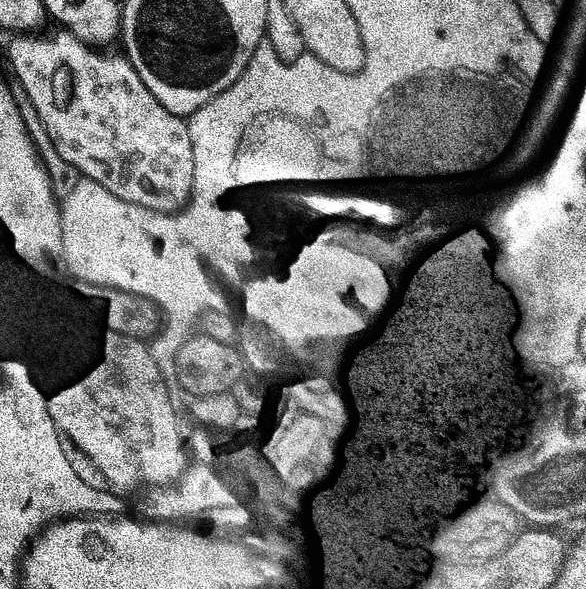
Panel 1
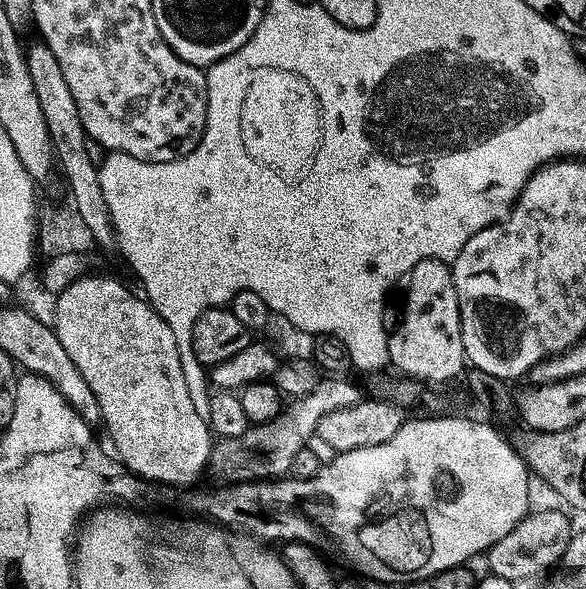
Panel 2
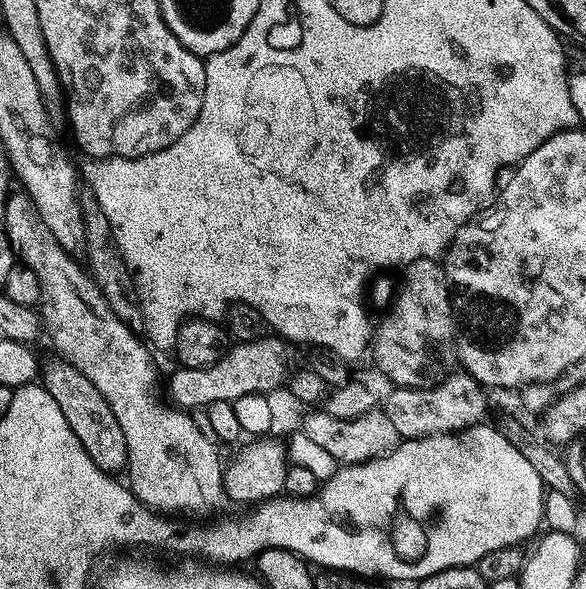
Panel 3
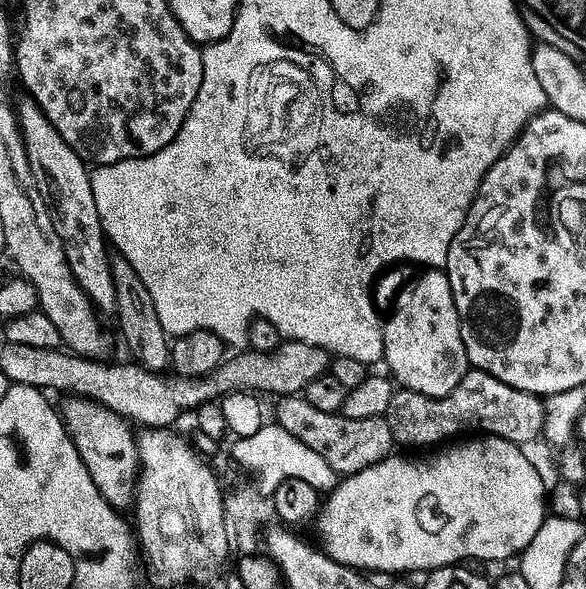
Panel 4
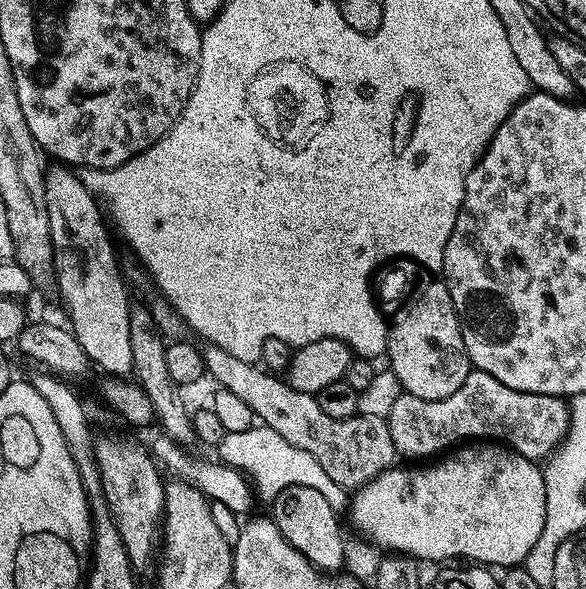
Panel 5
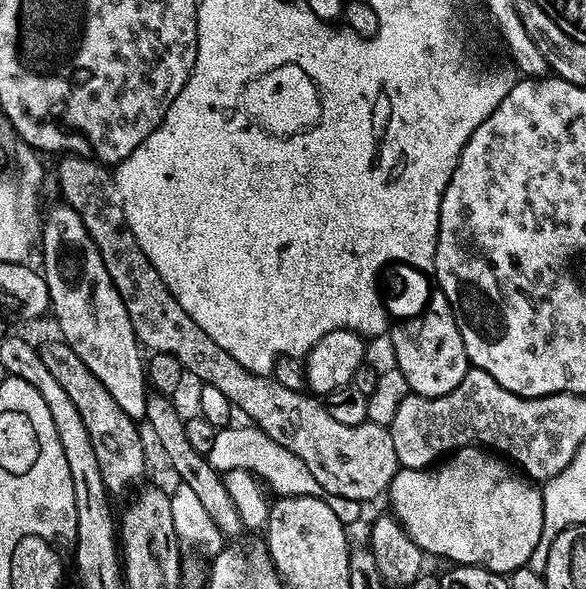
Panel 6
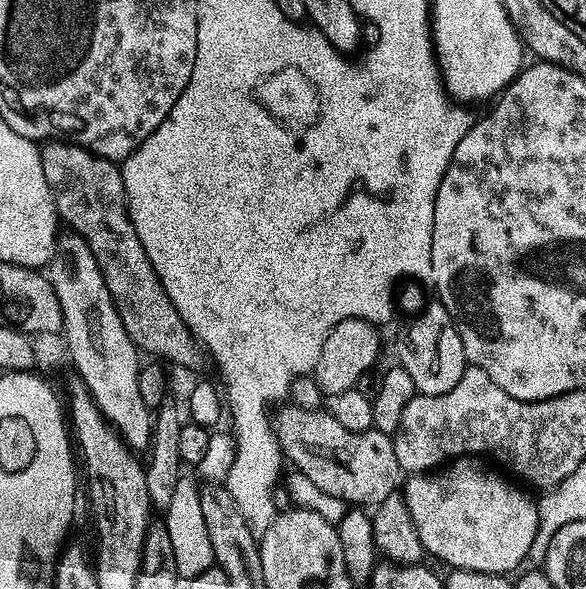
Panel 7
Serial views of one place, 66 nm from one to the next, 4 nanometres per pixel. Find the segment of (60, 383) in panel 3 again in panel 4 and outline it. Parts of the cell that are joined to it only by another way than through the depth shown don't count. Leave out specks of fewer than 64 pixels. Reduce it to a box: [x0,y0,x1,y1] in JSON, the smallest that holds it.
[58,395,142,509]

